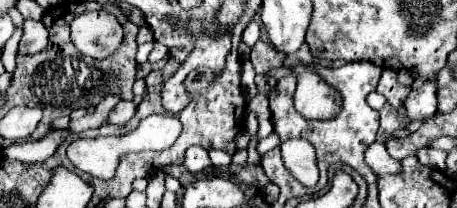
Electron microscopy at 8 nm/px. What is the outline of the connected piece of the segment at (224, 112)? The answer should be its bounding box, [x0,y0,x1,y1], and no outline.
[178,16,248,154]

